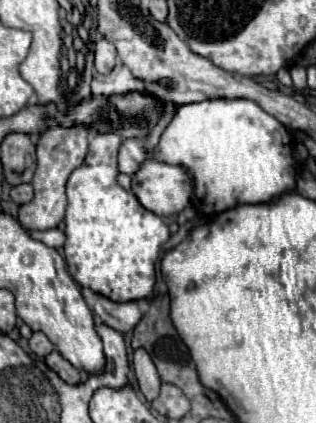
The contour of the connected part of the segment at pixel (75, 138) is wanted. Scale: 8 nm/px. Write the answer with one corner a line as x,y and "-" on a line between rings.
50,123
50,127
40,135
38,141
38,167
32,179
34,185
34,199
26,205
18,207
18,219
24,227
34,231
46,231
58,227
58,223
64,217
66,211
66,181
70,173
82,165
88,151
88,129
78,127
60,127
56,123

